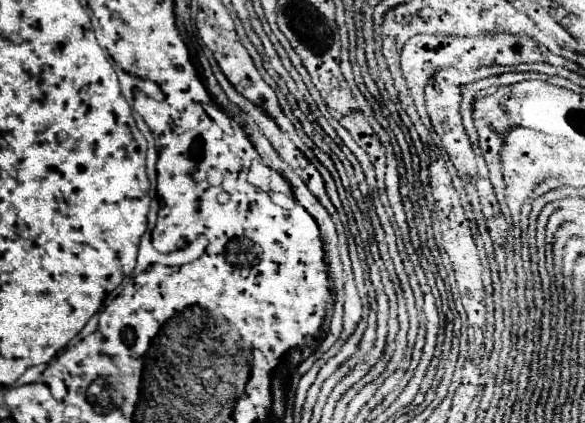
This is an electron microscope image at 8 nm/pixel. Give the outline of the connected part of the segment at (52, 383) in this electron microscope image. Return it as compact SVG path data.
M47 377L45 379L45 383L49 385L49 389L51 389L51 393L53 393L53 397L55 399L63 399L65 397L65 393L67 393L67 387L65 387L65 383L61 381L61 379L57 379L57 377Z

